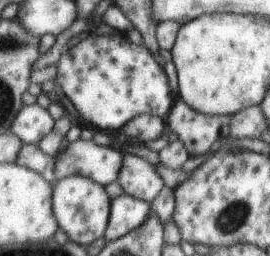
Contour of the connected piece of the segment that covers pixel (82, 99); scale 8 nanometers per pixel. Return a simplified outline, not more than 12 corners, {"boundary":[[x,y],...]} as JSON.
{"boundary":[[122,33],[62,50],[54,82],[83,122],[164,119],[172,94]]}

